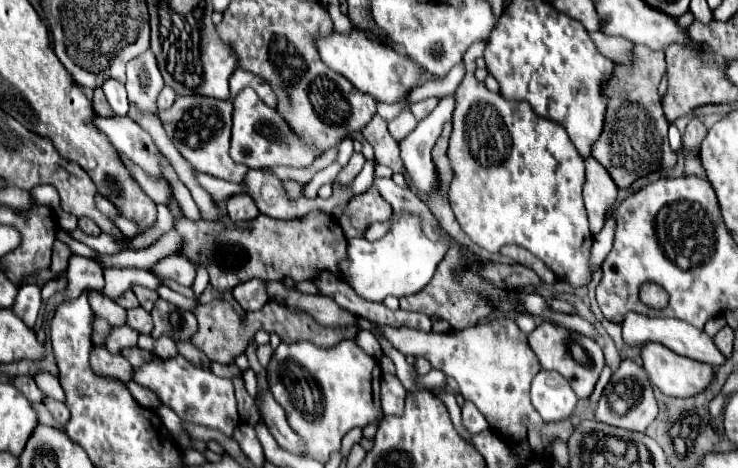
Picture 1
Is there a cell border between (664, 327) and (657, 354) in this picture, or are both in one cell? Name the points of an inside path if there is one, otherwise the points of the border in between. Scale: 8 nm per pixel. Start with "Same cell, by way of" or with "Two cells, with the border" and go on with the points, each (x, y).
Two cells, with the border (640, 350), (643, 344), (656, 342), (671, 349), (674, 353), (678, 353), (678, 355), (697, 360)

